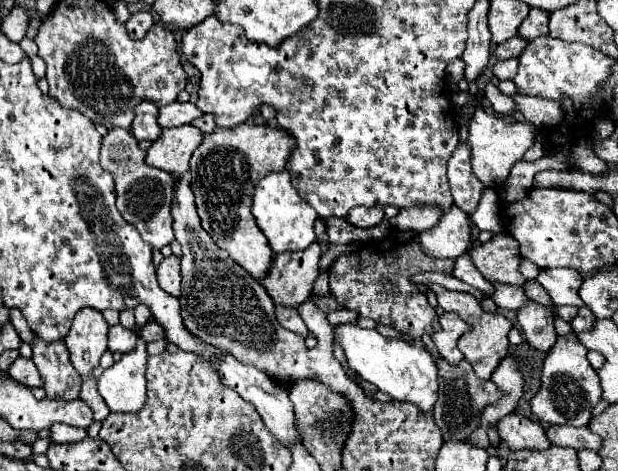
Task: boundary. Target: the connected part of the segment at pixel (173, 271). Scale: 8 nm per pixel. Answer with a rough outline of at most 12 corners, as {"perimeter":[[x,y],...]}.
{"perimeter":[[164,258],[156,268],[158,286],[180,296],[180,260]]}

